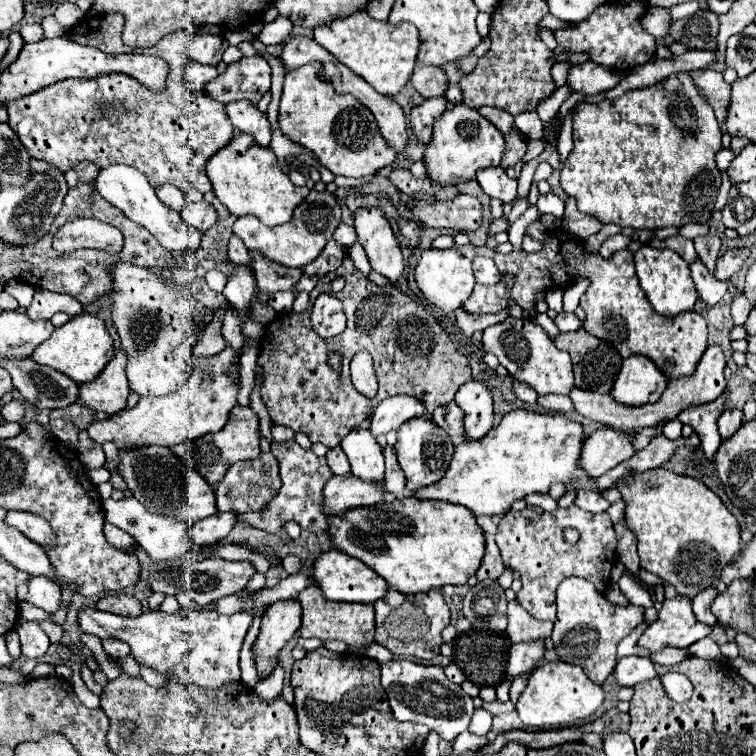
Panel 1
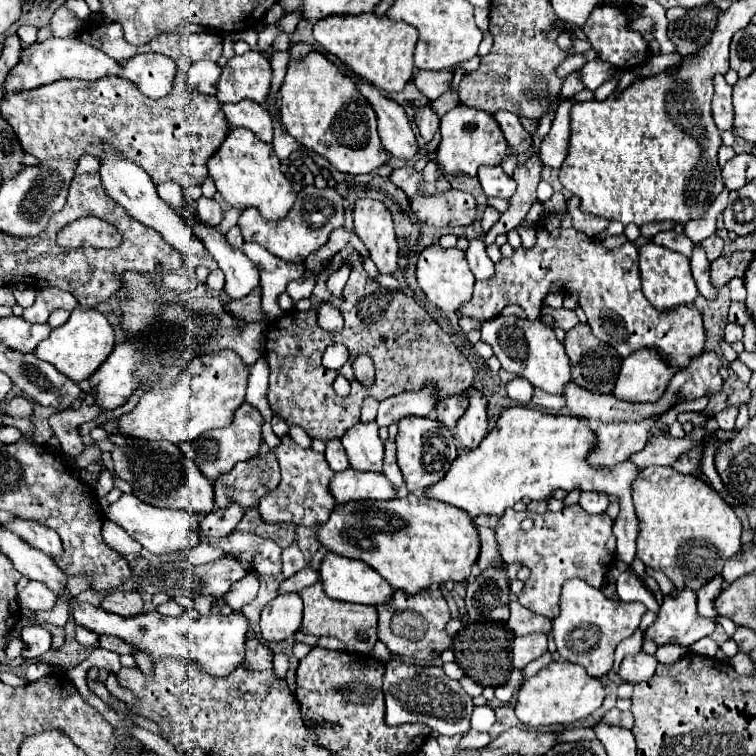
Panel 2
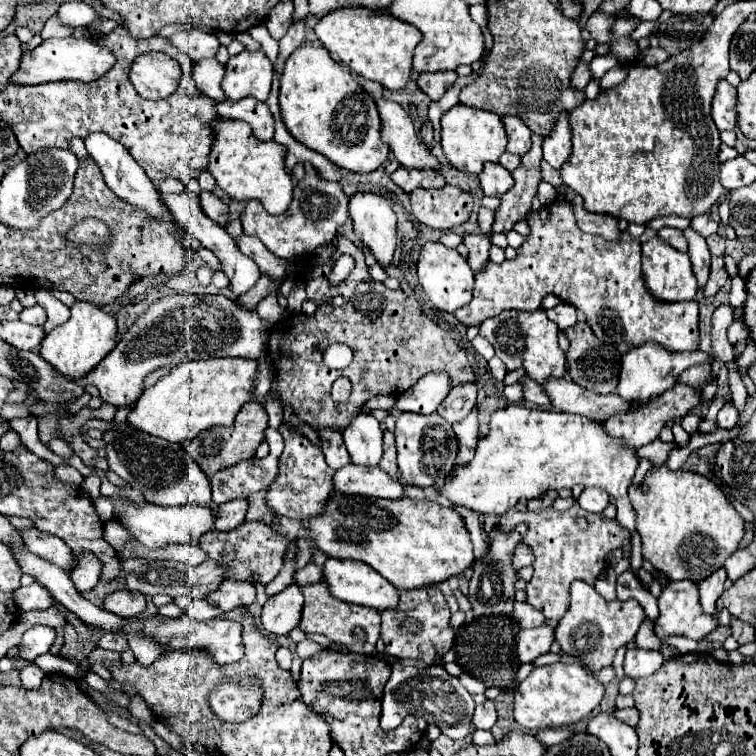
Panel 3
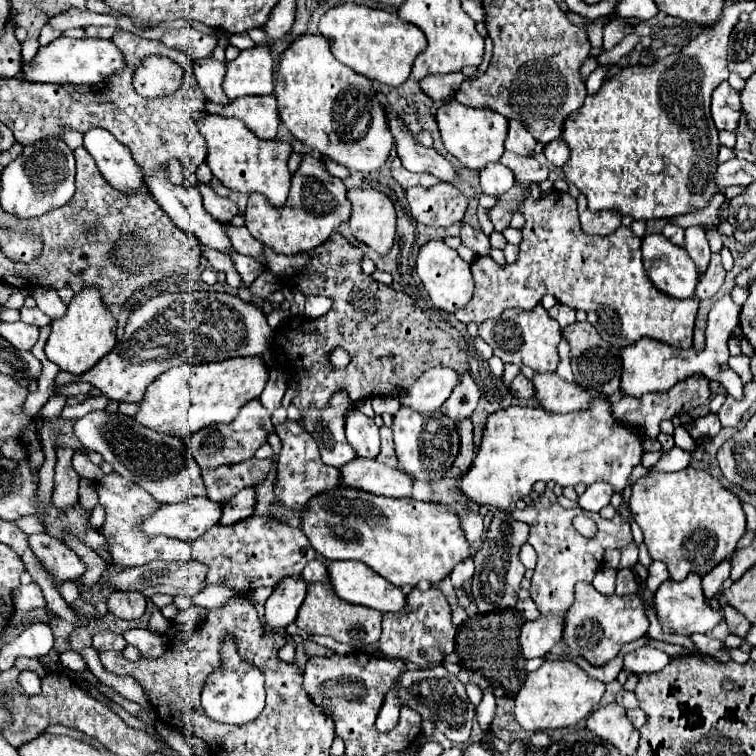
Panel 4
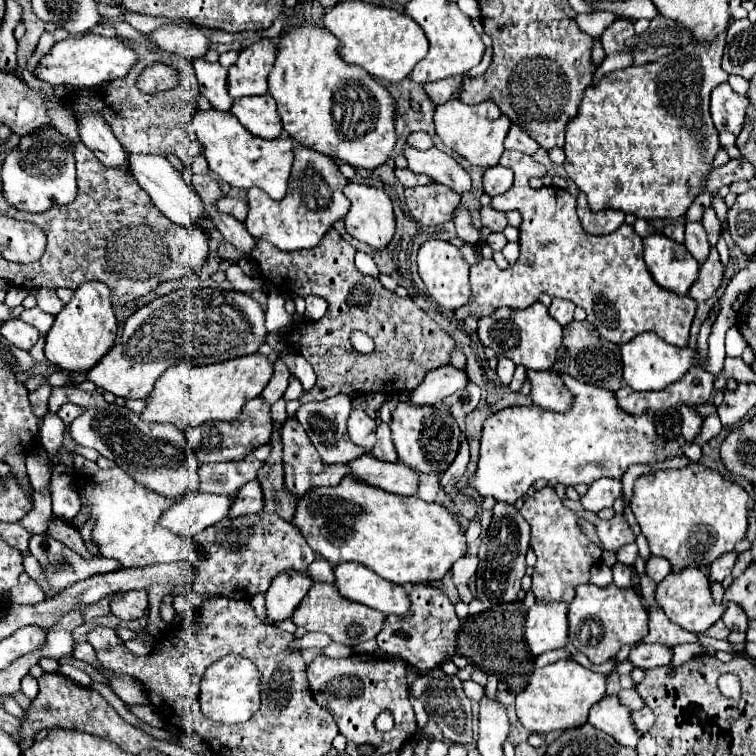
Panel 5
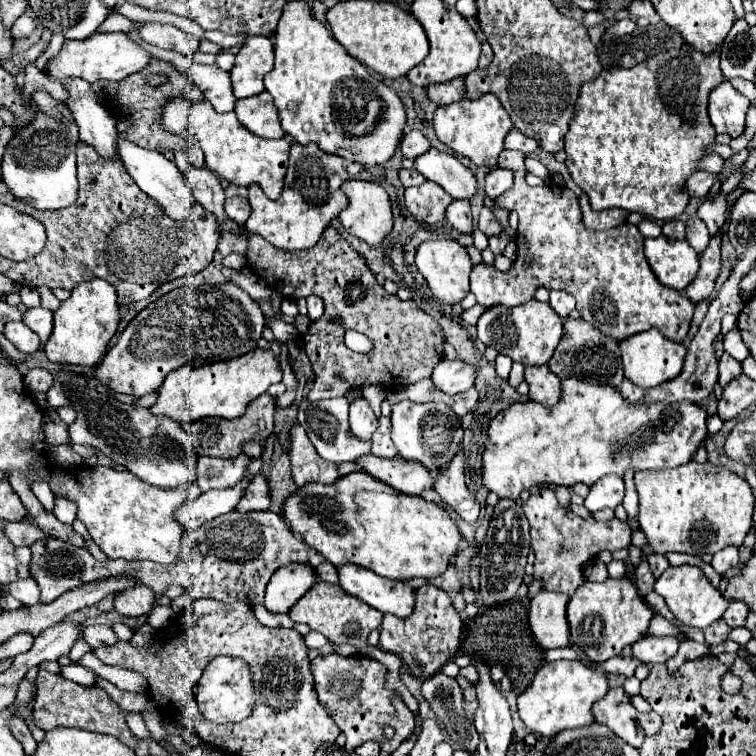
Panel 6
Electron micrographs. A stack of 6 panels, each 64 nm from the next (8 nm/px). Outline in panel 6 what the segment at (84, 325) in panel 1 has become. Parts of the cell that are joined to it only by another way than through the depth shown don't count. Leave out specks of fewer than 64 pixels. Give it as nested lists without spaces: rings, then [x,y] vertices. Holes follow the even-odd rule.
[[[92,278],[88,282],[78,284],[70,292],[70,298],[64,300],[60,308],[54,312],[54,330],[44,346],[44,352],[52,362],[94,366],[104,356],[108,342],[118,330],[118,324],[120,324],[120,310],[116,290],[106,280]]]

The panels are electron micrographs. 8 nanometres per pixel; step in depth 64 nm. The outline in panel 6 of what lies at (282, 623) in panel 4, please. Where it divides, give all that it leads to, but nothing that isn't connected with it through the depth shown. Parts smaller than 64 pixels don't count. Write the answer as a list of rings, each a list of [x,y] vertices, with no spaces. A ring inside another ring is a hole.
[[[310,562],[306,564],[288,564],[278,568],[278,572],[270,578],[270,584],[266,586],[266,600],[264,606],[270,612],[288,612],[314,584],[318,582],[318,576],[314,576],[314,566]]]

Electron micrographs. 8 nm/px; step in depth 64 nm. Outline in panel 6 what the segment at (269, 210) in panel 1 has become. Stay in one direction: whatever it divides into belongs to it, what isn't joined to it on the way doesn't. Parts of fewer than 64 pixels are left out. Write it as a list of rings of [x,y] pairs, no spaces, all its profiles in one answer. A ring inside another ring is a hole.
[[[208,100],[192,102],[190,124],[204,150],[208,170],[212,170],[220,178],[224,178],[232,184],[238,184],[238,186],[248,186],[248,184],[256,182],[256,184],[260,184],[264,194],[272,200],[280,196],[282,184],[284,184],[284,174],[288,168],[288,148],[290,148],[290,144],[284,138],[280,138],[280,140],[258,138],[252,132],[246,132],[246,128],[242,128],[242,124],[234,116],[234,112],[218,114],[208,104]]]

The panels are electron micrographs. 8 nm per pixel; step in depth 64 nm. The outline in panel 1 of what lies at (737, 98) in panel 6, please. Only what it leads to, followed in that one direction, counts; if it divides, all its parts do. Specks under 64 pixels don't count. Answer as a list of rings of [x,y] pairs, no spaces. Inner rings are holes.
[[[694,70],[694,80],[702,88],[700,92],[706,96],[706,100],[714,108],[718,124],[724,126],[728,116],[728,106],[730,106],[730,84],[724,82],[720,72],[710,72],[710,70],[706,72]]]

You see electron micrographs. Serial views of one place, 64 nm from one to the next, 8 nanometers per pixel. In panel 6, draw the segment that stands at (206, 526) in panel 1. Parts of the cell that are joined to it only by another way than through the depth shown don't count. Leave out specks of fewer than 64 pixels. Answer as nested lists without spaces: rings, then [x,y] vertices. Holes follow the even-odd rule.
[[[256,474],[246,488],[242,500],[238,502],[236,510],[252,512],[252,510],[268,510],[270,508],[270,484],[264,474]]]

